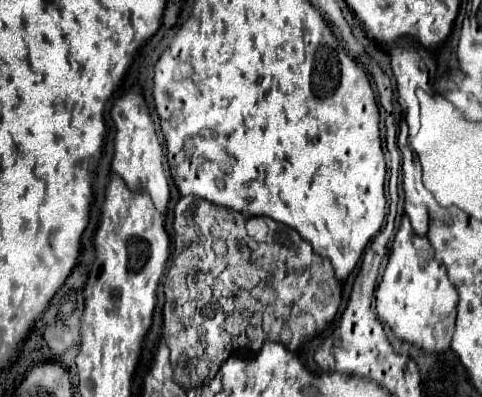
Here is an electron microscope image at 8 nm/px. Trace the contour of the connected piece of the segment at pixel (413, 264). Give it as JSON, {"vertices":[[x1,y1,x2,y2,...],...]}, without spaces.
{"vertices":[[404,216,394,236,392,254,382,282,376,290,376,312,380,314,380,320,384,320,400,340,416,344,428,354,438,354,450,348,456,302,458,292,448,280,446,268,434,260,434,248,428,238,414,234,410,220]]}

